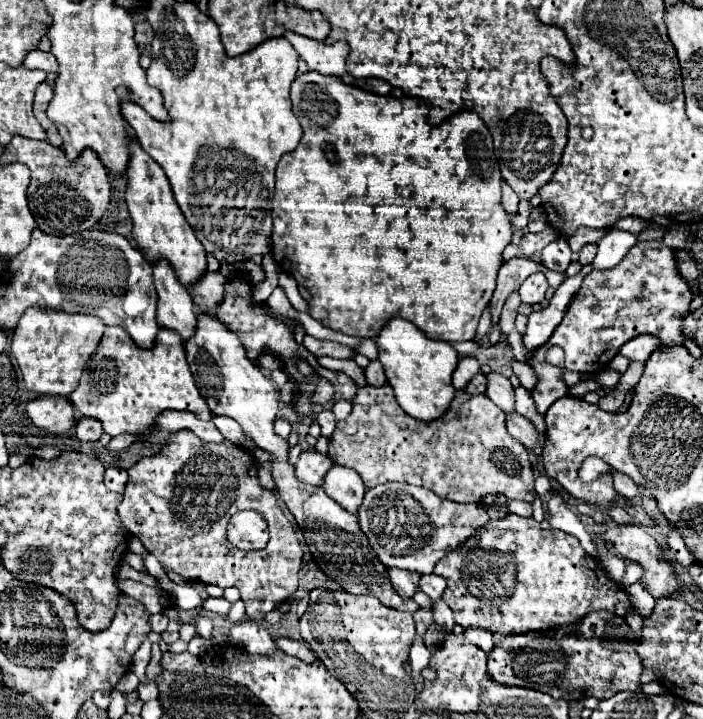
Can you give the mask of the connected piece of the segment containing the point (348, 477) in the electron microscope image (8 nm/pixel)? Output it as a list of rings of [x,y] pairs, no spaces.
[[[334,464],[328,470],[328,476],[324,478],[322,488],[332,500],[336,500],[348,512],[358,510],[366,492],[366,486],[360,480],[360,476],[350,468],[340,468],[338,464]]]

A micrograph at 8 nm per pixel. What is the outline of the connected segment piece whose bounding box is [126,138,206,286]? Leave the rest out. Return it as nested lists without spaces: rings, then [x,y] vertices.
[[[130,138],[130,162],[126,168],[126,204],[130,218],[134,222],[132,236],[138,244],[140,250],[144,250],[146,260],[156,260],[156,258],[166,258],[176,270],[176,276],[190,286],[200,278],[200,274],[206,270],[206,250],[200,244],[200,240],[194,236],[192,226],[186,222],[184,214],[180,212],[180,206],[176,204],[168,178],[164,176],[164,170],[152,160],[140,142],[136,138]]]

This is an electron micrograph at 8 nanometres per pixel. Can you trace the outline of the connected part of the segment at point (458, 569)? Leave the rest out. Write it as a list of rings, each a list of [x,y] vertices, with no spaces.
[[[516,514],[504,520],[488,522],[472,540],[466,540],[456,552],[436,562],[436,574],[444,576],[448,586],[444,590],[444,602],[452,608],[454,620],[460,626],[478,626],[496,634],[524,634],[530,630],[550,630],[556,626],[572,624],[586,616],[590,610],[614,610],[616,616],[624,616],[630,608],[628,594],[614,584],[600,562],[588,556],[578,538],[562,530],[542,530],[534,518],[522,518]]]

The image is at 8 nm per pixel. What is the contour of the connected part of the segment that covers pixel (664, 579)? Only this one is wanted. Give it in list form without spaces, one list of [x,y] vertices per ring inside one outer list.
[[[618,524],[616,528],[606,528],[602,532],[596,534],[596,538],[600,540],[608,540],[612,544],[616,544],[616,552],[622,554],[624,558],[630,558],[630,560],[636,560],[642,568],[644,568],[644,576],[642,576],[642,584],[648,588],[648,592],[654,596],[654,598],[662,598],[662,596],[668,596],[676,590],[682,588],[682,584],[676,580],[676,574],[674,574],[674,568],[670,566],[670,562],[662,556],[656,540],[640,526],[640,524]]]

